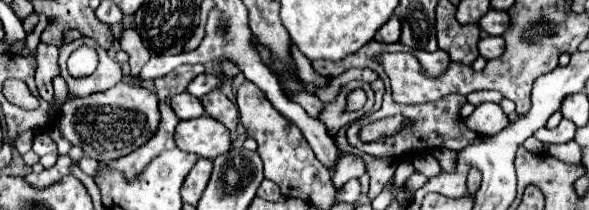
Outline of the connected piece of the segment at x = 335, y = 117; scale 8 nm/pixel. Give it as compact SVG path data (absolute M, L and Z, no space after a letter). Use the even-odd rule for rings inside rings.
M351 81L351 83L347 83L347 85L341 89L341 93L337 95L337 99L335 99L333 103L325 103L325 111L321 113L319 119L327 125L331 137L335 137L335 133L337 133L339 127L343 127L343 125L347 125L347 123L351 123L351 121L355 121L355 119L361 119L363 115L369 113L369 109L373 109L373 89L369 87L369 83ZM353 89L363 89L363 91L367 93L367 103L365 103L363 109L359 109L359 111L349 111L349 113L347 113L345 97L347 97Z

